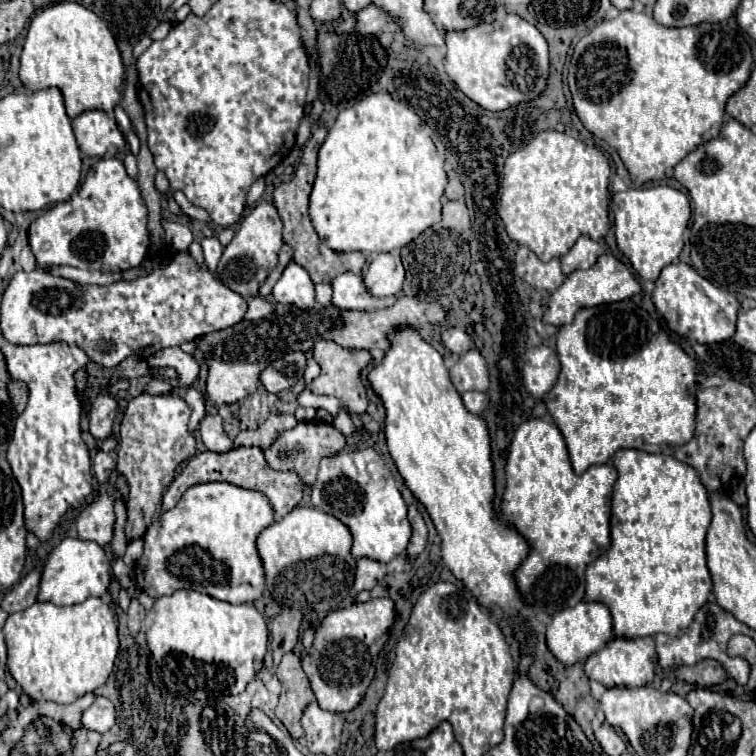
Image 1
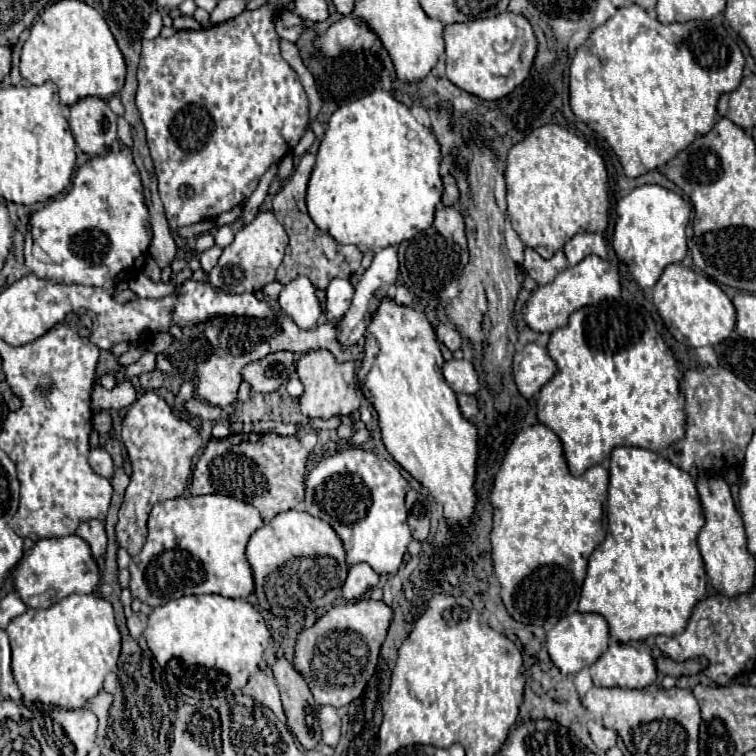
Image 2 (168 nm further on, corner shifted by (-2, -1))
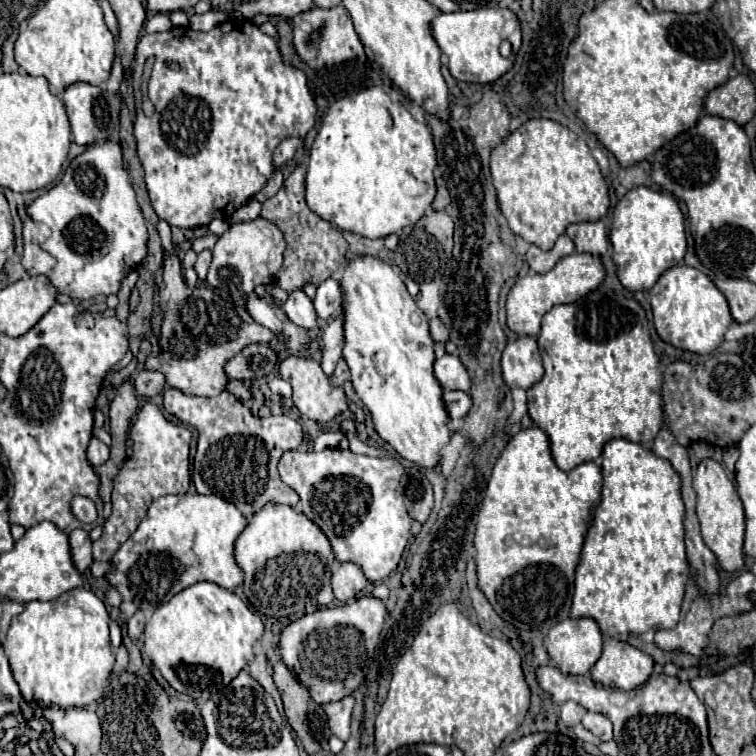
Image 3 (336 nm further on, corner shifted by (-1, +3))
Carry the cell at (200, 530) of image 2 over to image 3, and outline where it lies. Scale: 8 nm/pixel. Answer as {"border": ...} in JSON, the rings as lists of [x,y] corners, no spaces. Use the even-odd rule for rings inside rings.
{"border":[[[166,495],[156,499],[150,507],[138,529],[128,537],[128,541],[116,551],[110,565],[112,569],[106,573],[106,581],[122,595],[124,601],[132,601],[138,607],[160,607],[168,603],[182,589],[198,583],[210,581],[228,591],[242,585],[244,573],[240,571],[234,559],[234,541],[240,531],[246,527],[246,519],[240,515],[232,503],[216,497],[216,495]]]}

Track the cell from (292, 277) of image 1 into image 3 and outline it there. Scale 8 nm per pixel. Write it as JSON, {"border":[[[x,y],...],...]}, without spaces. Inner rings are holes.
{"border":[[[304,291],[290,293],[290,297],[282,305],[282,309],[294,325],[304,327],[304,329],[314,329],[316,327],[316,309],[312,307],[312,299],[306,297]]]}

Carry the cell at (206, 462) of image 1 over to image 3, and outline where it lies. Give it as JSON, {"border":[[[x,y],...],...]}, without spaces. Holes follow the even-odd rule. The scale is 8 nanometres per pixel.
{"border":[[[170,388],[163,392],[162,405],[166,413],[198,431],[198,449],[192,461],[192,481],[198,493],[218,495],[234,503],[246,519],[266,503],[296,507],[298,495],[282,483],[276,465],[284,451],[296,449],[302,443],[304,435],[298,421],[286,415],[258,419],[228,391],[222,391],[218,397],[190,397]]]}

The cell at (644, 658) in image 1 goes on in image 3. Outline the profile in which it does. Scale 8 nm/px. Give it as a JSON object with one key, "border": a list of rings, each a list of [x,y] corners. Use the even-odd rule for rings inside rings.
{"border":[[[604,641],[602,657],[592,667],[590,675],[596,683],[604,687],[634,689],[648,681],[652,675],[654,661],[644,651],[632,647],[624,641]]]}

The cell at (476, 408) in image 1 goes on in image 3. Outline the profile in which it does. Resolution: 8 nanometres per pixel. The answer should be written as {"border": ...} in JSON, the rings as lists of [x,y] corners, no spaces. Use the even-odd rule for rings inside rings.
{"border":[[[444,391],[442,399],[444,399],[450,419],[462,419],[472,405],[472,401],[468,399],[468,393],[464,391]]]}

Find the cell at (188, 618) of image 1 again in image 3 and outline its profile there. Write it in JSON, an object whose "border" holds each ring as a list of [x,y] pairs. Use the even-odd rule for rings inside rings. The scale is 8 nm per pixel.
{"border":[[[200,581],[154,611],[144,629],[144,651],[172,689],[194,699],[208,699],[254,661],[252,645],[262,633],[262,619],[238,595],[216,583]]]}

